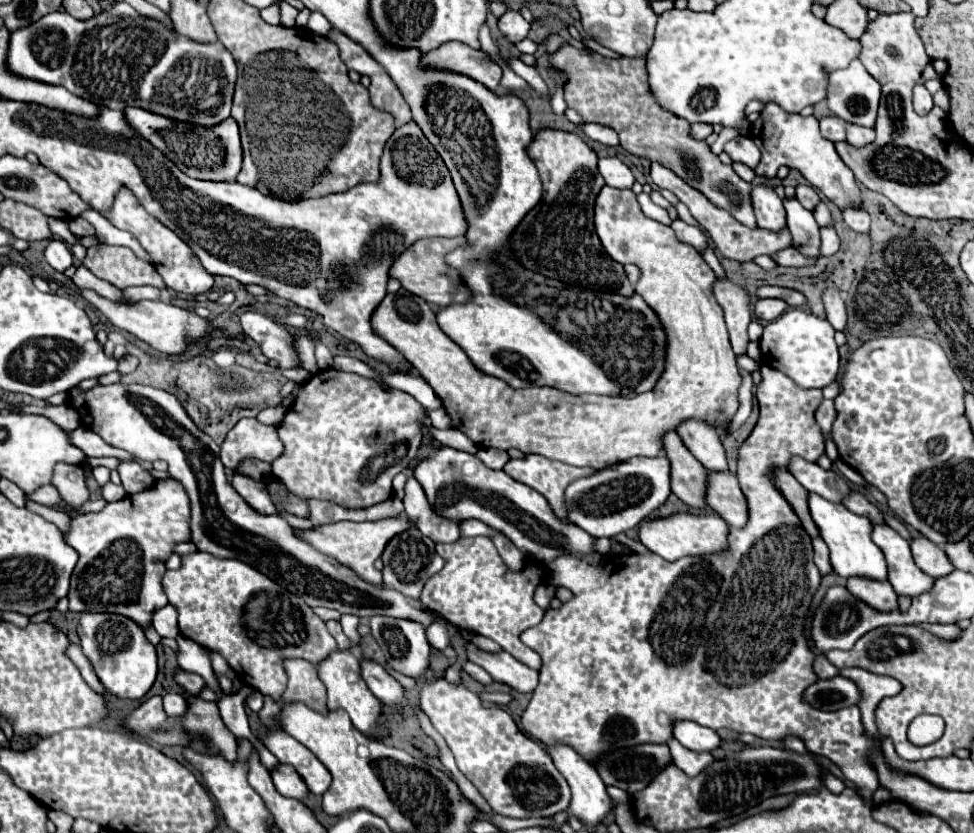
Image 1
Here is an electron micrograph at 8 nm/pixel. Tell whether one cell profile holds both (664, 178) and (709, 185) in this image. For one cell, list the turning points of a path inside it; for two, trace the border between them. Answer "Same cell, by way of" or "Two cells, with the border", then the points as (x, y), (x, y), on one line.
Two cells, with the border (652, 162), (658, 162), (664, 165), (664, 167), (670, 168), (691, 188), (701, 191), (704, 197), (709, 199), (716, 207), (728, 211), (734, 217)

